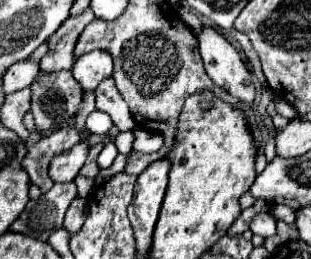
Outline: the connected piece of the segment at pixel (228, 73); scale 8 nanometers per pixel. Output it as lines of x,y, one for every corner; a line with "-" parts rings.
204,25
198,33
200,55
208,77
242,103
254,101
254,77
246,71
238,49
214,27

